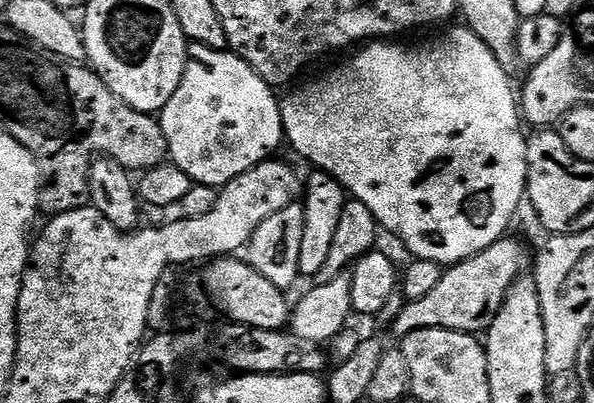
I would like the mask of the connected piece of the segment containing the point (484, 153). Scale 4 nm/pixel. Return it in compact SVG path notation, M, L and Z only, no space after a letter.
M459 25L459 27L451 26L449 29L451 31L446 31L443 33L439 39L434 39L431 43L418 43L415 47L405 47L402 41L370 41L365 44L361 49L355 50L354 55L351 57L347 63L342 63L339 67L334 67L331 69L327 75L322 75L319 79L314 79L311 83L306 83L303 85L299 91L294 91L291 93L287 99L283 98L281 100L280 106L282 109L282 129L284 132L284 139L287 144L291 143L294 146L294 151L298 155L303 155L306 159L311 159L315 164L313 165L317 170L326 172L334 178L335 181L341 183L343 187L346 188L347 192L353 198L358 199L364 205L368 205L368 209L372 209L372 213L378 219L379 224L383 228L386 227L407 247L411 252L409 253L415 259L427 259L428 261L436 261L437 263L443 265L453 265L464 261L465 259L470 259L476 253L480 253L484 249L488 249L488 245L495 243L497 239L503 238L507 234L506 231L510 227L510 222L514 219L514 214L518 211L518 206L524 203L527 198L526 193L526 174L528 173L528 161L526 160L526 141L527 136L522 135L522 127L524 128L523 120L520 118L520 103L516 98L516 87L510 84L510 79L508 76L507 68L500 65L500 61L496 61L496 57L488 49L488 45L484 45L484 41L480 41L480 37L476 37L476 33L472 33L470 28L465 25Z

